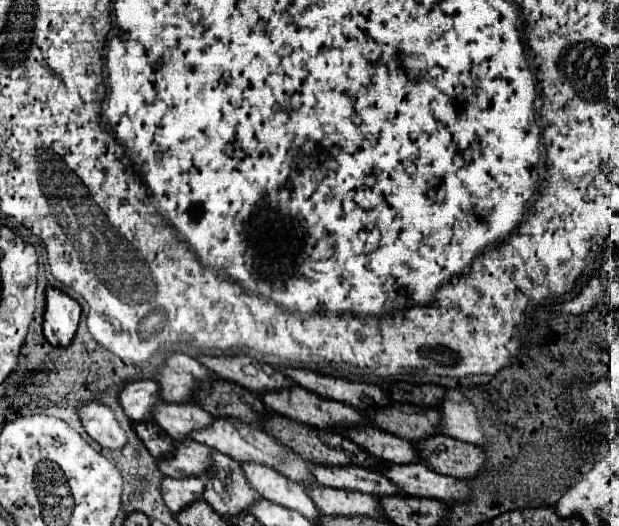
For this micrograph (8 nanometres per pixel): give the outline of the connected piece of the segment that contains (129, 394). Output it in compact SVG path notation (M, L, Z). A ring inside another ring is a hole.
M128 380L120 388L118 402L132 422L150 420L152 406L160 402L158 384L154 380Z

